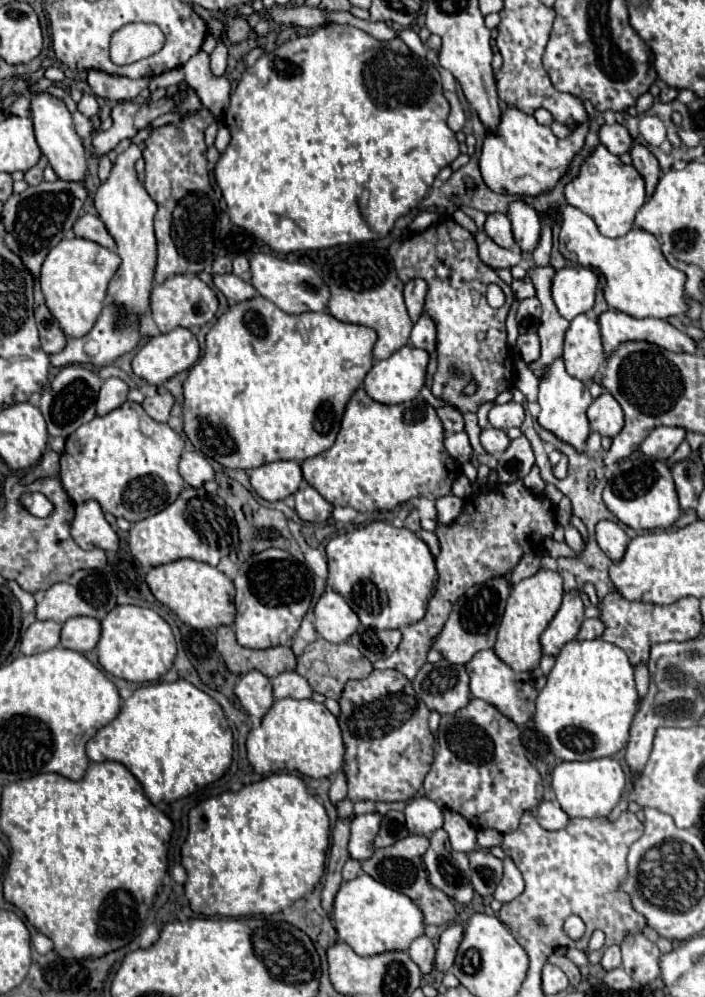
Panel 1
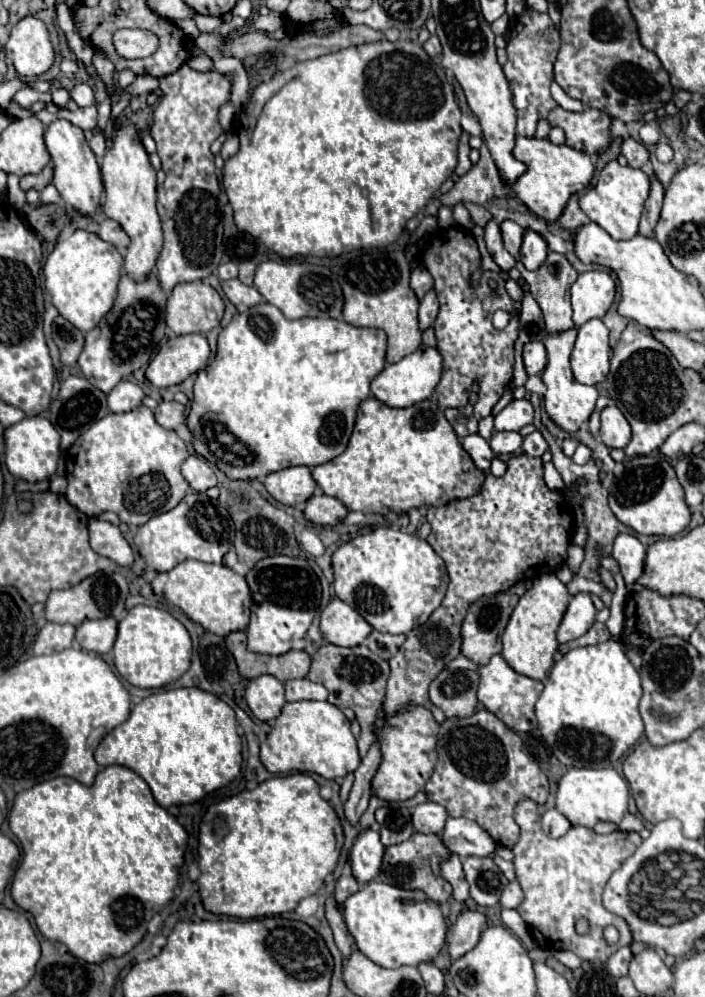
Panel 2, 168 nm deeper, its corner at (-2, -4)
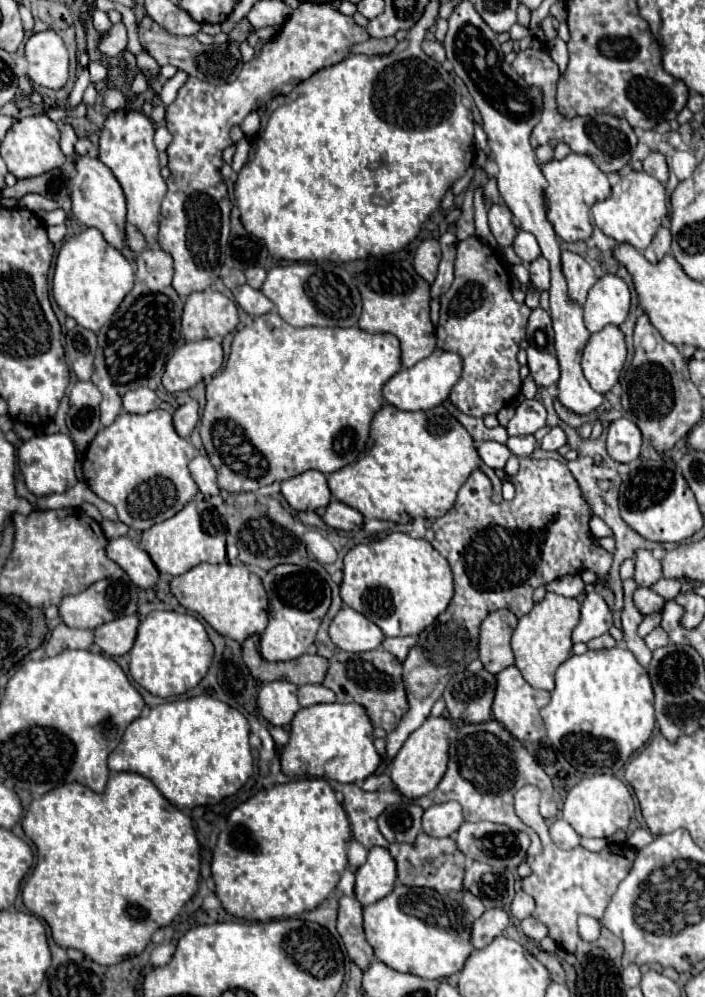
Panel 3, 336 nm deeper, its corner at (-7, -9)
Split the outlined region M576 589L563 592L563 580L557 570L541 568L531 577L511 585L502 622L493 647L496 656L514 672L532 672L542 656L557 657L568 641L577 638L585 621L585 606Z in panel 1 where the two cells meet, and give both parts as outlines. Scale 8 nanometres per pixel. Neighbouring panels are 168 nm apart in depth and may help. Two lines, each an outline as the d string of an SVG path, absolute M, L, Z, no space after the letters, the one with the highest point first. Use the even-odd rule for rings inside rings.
M541 568L531 577L511 585L493 651L514 672L532 672L540 664L543 654L539 637L560 608L562 598L563 580L557 570Z
M576 589L563 592L560 608L539 637L543 656L556 658L565 643L577 638L580 626L585 621L585 606L580 596Z

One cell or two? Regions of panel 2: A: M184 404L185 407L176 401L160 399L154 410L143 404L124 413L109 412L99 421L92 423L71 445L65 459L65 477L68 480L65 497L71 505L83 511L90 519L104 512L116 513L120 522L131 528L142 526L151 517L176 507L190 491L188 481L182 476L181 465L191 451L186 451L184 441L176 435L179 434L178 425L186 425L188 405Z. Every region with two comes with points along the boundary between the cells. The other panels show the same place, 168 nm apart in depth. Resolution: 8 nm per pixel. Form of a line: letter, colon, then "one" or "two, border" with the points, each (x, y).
A: two, border (153, 410), (154, 418), (160, 424), (166, 428), (177, 430)

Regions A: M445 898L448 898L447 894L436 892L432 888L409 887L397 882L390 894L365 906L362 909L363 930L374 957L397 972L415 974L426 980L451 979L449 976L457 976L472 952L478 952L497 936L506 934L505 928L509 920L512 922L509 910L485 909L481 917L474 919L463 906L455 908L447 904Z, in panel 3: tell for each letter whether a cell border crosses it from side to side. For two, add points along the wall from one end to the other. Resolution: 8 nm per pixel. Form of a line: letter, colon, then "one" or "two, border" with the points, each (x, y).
A: two, border (474, 919), (469, 934), (469, 943), (472, 951)

